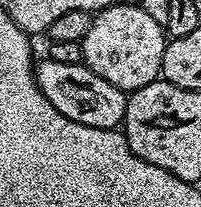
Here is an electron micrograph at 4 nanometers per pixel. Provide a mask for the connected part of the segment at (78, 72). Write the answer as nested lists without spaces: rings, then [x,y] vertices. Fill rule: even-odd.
[[[43,59],[37,62],[36,76],[44,99],[48,99],[60,115],[76,123],[84,123],[84,127],[101,129],[118,129],[125,122],[127,94],[108,83],[108,79],[100,79],[100,75],[93,73],[86,64],[73,65]]]

